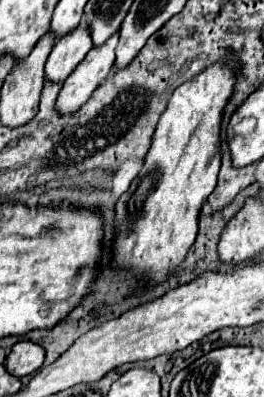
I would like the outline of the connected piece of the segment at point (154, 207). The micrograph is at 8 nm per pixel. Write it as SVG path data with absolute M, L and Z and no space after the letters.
M221 60L189 82L177 86L165 112L159 118L157 130L153 134L151 148L145 156L145 164L137 178L131 182L129 190L119 196L115 206L115 248L113 258L117 264L145 274L151 282L163 282L185 258L187 250L193 246L197 236L197 220L203 200L213 192L217 184L217 174L221 166L221 120L223 110L233 94L235 66L229 60Z

